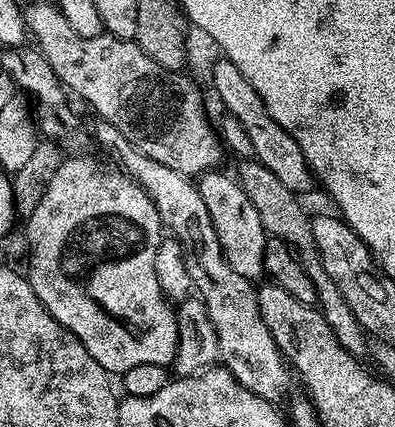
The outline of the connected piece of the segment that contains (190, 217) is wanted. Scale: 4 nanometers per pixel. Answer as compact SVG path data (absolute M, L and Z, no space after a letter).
M99 120L97 124L98 126L92 129L93 140L97 144L99 141L119 161L115 162L123 173L141 183L146 194L152 199L152 203L156 203L156 211L160 215L163 226L168 230L169 236L175 237L180 243L184 267L188 267L191 286L196 290L196 296L204 303L204 307L208 311L208 319L212 319L212 327L216 327L218 356L221 364L241 385L248 387L248 391L260 395L260 399L275 403L281 402L281 397L290 389L290 377L292 381L288 362L276 347L276 343L260 315L257 288L248 279L244 279L244 275L236 275L236 271L232 271L232 267L228 267L222 254L220 239L216 239L216 227L212 227L212 215L208 215L208 207L204 207L204 199L200 199L197 184L180 171L172 171L172 167L164 167L164 163L156 163L156 159L148 159L148 155L144 155L139 149L132 147L132 143L128 143L128 139L124 139L124 135L120 135L120 131L116 131L116 127L112 127L112 123Z

